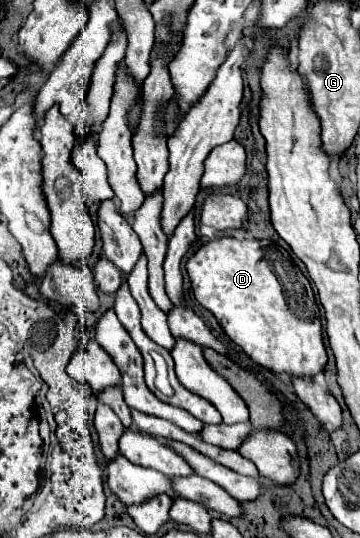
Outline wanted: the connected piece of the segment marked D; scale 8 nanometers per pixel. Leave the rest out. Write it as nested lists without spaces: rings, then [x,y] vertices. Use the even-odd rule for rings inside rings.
[[[225,236],[201,244],[187,260],[187,272],[197,302],[215,314],[227,336],[239,344],[253,362],[273,372],[289,372],[289,376],[315,376],[325,370],[327,354],[321,336],[321,312],[307,276],[287,250],[271,240],[235,240]]]

